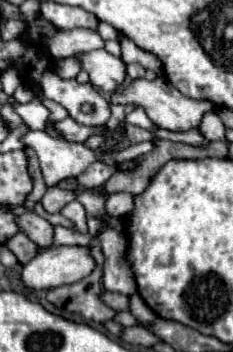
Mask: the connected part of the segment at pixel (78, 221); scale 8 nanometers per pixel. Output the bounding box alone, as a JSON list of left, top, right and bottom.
[60,201,88,233]

